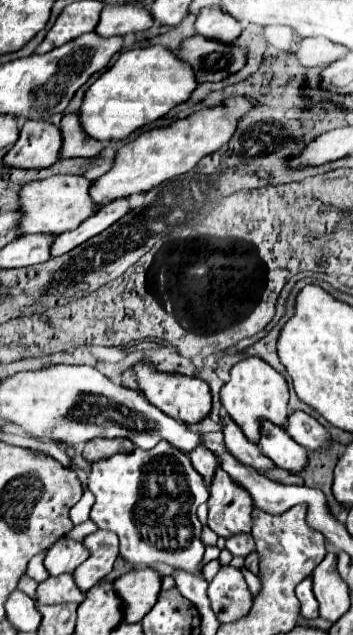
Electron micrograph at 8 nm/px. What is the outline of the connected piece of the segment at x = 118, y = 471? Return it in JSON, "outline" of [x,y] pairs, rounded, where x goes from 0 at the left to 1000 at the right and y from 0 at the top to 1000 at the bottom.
{"outline":[[[448,699],[425,712],[385,706],[374,715],[329,715],[317,724],[283,724],[261,731],[249,772],[272,784],[255,819],[278,831],[334,841],[340,866],[363,863],[363,872],[346,876],[357,885],[380,891],[470,885],[527,901],[561,894],[578,857],[567,854],[572,825],[555,816],[555,800],[589,787],[589,769],[521,712],[499,712],[482,699]]]}

